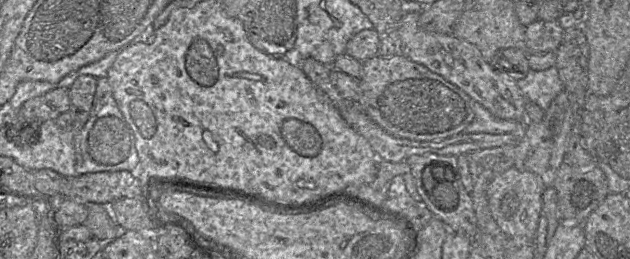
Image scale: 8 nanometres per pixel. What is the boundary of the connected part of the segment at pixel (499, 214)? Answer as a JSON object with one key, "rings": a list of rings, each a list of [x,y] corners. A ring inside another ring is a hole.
{"rings":[[[510,168],[496,176],[488,185],[489,208],[500,229],[511,236],[534,237],[542,209],[542,194],[546,187],[534,173]]]}

